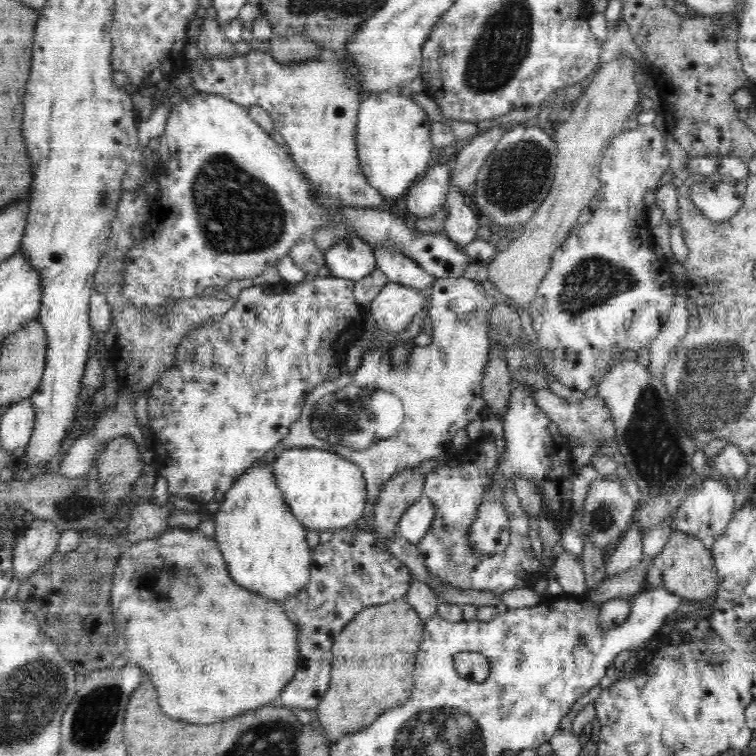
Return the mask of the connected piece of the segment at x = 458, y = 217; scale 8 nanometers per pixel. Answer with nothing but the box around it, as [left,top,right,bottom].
[444,184,480,247]

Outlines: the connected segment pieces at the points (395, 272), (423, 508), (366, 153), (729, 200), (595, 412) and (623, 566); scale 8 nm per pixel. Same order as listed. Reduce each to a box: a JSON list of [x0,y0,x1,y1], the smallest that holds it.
[[373,246,437,293],[396,494,436,544],[356,91,433,199],[686,155,748,222],[533,389,615,466],[605,521,643,577]]

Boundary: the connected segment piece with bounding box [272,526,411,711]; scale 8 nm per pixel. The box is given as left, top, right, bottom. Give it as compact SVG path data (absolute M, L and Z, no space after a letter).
M356 526L340 527L333 533L334 536L330 542L327 544L319 543L311 552L311 578L308 585L296 596L290 596L282 604L286 617L298 626L298 666L290 684L273 700L272 703L276 706L290 707L295 711L301 709L315 710L330 686L333 659L331 648L338 634L366 608L387 604L392 600L398 600L398 598L405 598L410 589L410 570L390 553L382 539L364 529L357 529Z

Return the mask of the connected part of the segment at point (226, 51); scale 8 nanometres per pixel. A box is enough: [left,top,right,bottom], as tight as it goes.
[196,17,237,58]

